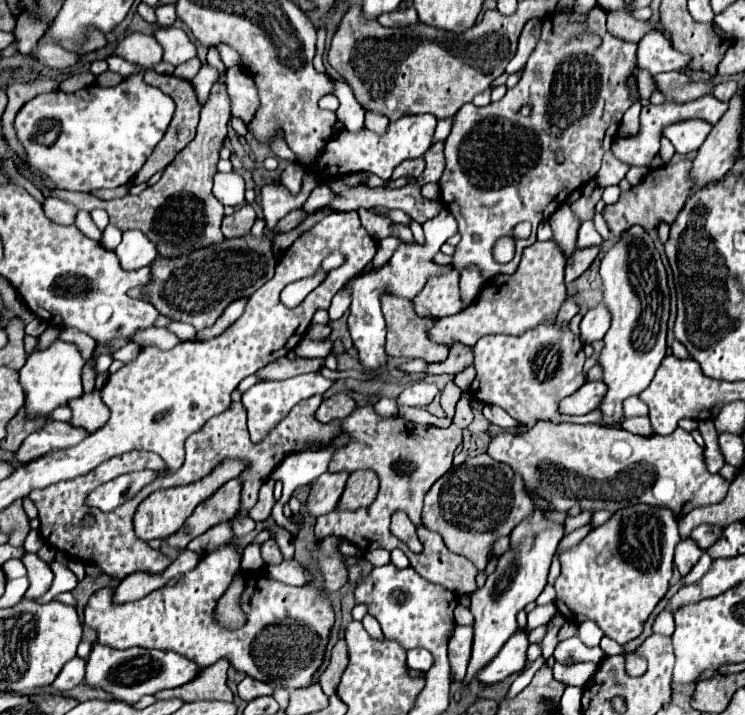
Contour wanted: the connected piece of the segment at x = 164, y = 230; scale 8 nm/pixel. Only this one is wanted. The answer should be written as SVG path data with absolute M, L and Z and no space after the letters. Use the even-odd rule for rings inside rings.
M225 73L219 75L213 85L207 103L201 109L201 121L197 127L195 139L167 165L159 183L147 187L139 195L125 195L113 201L99 201L99 198L80 192L61 189L49 189L52 197L67 201L80 210L91 212L96 208L105 209L109 219L121 231L141 229L149 239L157 245L159 257L177 257L209 243L219 243L223 237L221 221L223 221L223 205L213 197L213 175L217 173L215 165L219 161L219 149L227 137L227 125L231 119L231 99L227 95Z

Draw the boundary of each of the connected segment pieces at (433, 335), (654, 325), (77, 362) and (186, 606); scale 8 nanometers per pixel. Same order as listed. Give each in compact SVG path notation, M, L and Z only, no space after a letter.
M549 239L543 243L535 241L531 247L523 251L521 265L513 275L497 275L495 279L487 281L477 297L477 303L473 303L473 307L467 307L465 311L461 311L461 315L437 319L429 327L427 337L433 343L447 345L449 349L455 343L473 347L485 335L497 335L497 333L521 335L527 329L553 319L567 295L567 289L563 283L565 263L567 263L567 257L555 239Z
M631 227L621 241L605 253L601 259L601 279L603 303L611 313L611 327L603 337L605 347L599 353L599 365L603 371L601 381L607 385L607 393L599 405L599 411L603 413L599 425L615 427L623 423L623 401L649 387L661 359L665 357L669 287L653 239L641 227Z
M61 339L53 341L47 349L39 349L27 357L27 363L19 371L19 383L25 391L25 407L27 415L35 417L39 415L49 415L55 407L67 405L69 399L77 399L83 395L81 387L81 371L85 367L85 359L81 357L79 349L73 343L65 343Z
M235 539L227 541L225 545L219 545L217 549L203 553L197 567L185 575L179 577L179 581L173 587L159 587L151 591L147 597L125 603L125 605L113 605L113 589L99 589L87 603L85 609L85 623L97 631L97 643L113 647L113 649L129 649L129 647L145 647L145 649L165 649L175 651L179 655L185 655L189 659L195 659L201 669L217 663L219 659L227 659L231 667L239 673L245 673L253 679L271 683L273 687L285 687L285 689L301 689L309 687L313 683L315 671L323 663L325 647L331 635L331 627L335 623L333 603L327 595L323 595L318 588L312 586L291 587L281 581L275 581L267 575L265 569L259 569L255 573L245 571L245 591L241 595L239 607L245 613L245 625L241 629L225 629L215 619L215 607L223 593L229 589L231 581L243 573L241 571L241 551Z

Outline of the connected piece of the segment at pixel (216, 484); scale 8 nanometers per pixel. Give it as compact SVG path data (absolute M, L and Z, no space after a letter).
M223 459L209 475L205 475L203 479L199 479L197 483L189 483L189 485L181 485L181 487L171 487L171 489L163 489L163 491L155 491L151 493L139 507L135 513L135 535L141 541L151 541L151 539L167 539L169 535L173 535L177 529L181 529L181 525L187 521L187 517L193 513L193 509L207 501L221 485L225 485L229 479L239 477L245 471L247 463L239 461L239 459Z

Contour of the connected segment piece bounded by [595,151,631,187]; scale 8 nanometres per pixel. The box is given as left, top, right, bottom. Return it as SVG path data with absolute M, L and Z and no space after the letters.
M611 151L603 155L603 165L596 175L596 182L601 187L618 185L625 178L627 172L631 169L627 163L619 161Z

